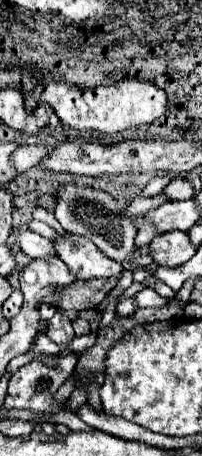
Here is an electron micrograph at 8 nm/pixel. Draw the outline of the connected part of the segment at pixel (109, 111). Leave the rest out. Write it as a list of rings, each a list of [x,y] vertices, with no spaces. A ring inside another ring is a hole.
[[[123,79],[111,85],[99,87],[77,87],[63,81],[49,81],[41,87],[39,101],[47,101],[55,115],[63,121],[65,127],[77,129],[81,133],[91,133],[93,137],[123,133],[129,127],[141,127],[159,119],[167,109],[167,95],[163,89],[153,83],[139,79]]]

